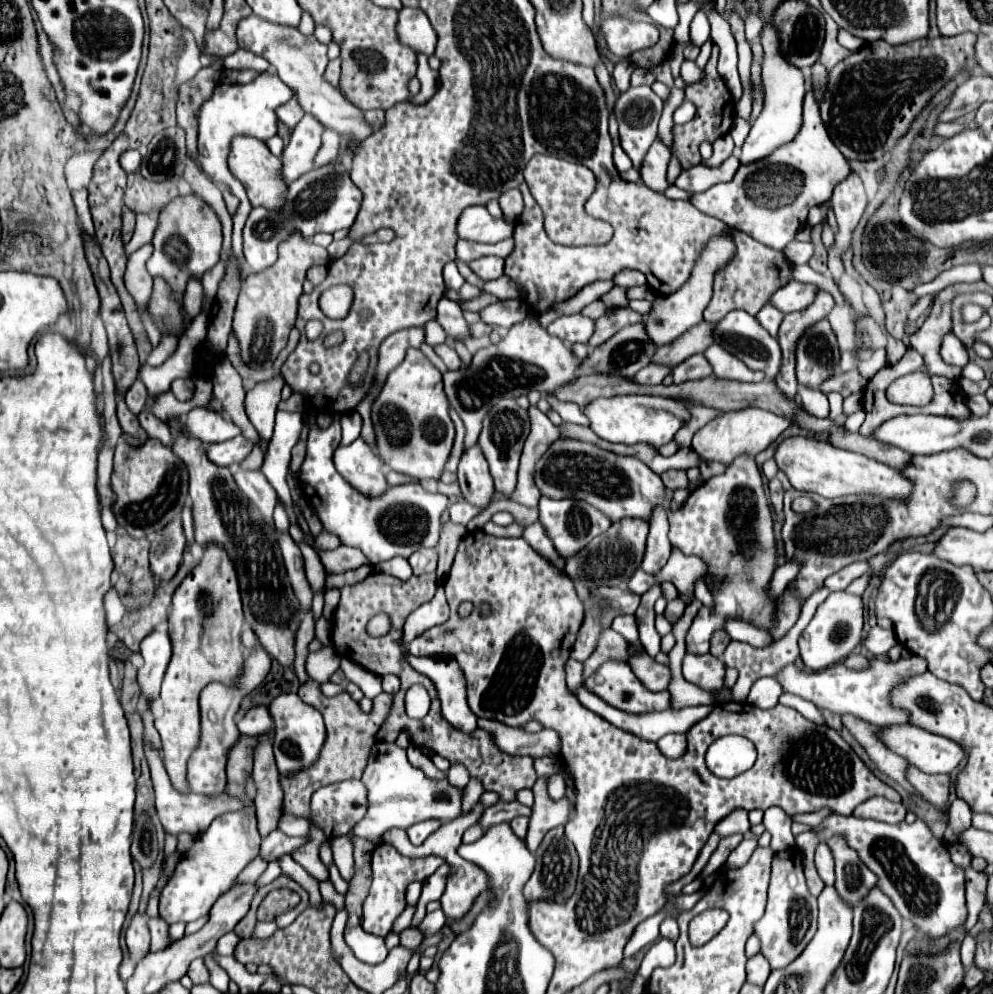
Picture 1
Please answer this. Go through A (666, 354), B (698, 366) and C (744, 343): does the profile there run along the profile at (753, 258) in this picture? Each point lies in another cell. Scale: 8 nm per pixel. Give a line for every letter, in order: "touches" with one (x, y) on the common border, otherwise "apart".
A: touches (709, 320)
B: apart
C: touches (737, 309)

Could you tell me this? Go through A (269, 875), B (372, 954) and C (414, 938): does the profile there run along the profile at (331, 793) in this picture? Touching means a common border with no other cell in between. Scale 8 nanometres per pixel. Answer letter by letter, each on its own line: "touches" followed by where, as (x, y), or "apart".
A: apart
B: apart
C: apart

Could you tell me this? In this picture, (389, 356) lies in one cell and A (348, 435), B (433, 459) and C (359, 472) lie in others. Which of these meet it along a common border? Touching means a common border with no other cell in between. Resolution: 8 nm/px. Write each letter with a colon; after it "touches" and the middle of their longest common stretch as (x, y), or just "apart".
A: touches (361, 422)
B: touches (379, 393)
C: touches (367, 444)

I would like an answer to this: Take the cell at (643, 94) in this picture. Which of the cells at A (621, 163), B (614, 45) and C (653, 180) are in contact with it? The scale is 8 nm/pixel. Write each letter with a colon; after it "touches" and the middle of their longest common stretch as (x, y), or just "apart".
A: touches (625, 154)
B: apart
C: touches (646, 155)

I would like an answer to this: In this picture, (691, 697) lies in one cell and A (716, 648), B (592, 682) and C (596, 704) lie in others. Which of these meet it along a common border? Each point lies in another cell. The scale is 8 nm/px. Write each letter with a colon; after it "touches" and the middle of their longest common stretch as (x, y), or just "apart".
A: apart
B: touches (670, 697)
C: touches (691, 705)

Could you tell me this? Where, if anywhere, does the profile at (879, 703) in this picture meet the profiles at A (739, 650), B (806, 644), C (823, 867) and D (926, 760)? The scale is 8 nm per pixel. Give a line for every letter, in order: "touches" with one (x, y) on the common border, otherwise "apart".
A: touches (783, 668)
B: touches (824, 668)
C: apart
D: touches (893, 724)

